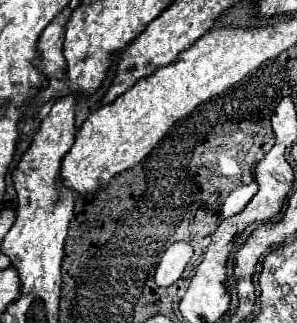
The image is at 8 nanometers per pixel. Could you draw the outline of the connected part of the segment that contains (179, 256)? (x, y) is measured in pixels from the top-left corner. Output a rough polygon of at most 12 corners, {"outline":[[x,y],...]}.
{"outline":[[171,244],[155,270],[159,286],[177,282],[193,256],[191,244]]}

